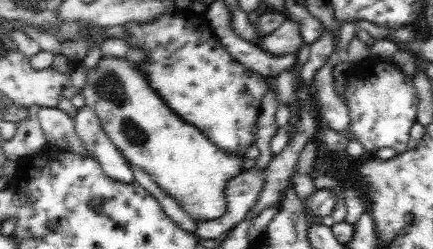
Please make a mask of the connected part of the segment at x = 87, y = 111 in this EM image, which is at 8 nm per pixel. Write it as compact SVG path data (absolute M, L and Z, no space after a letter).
M87 105L77 109L75 117L75 130L77 135L83 139L88 150L91 150L99 161L102 171L116 180L126 183L133 183L133 173L119 150L114 146L108 134L102 129L97 113Z

